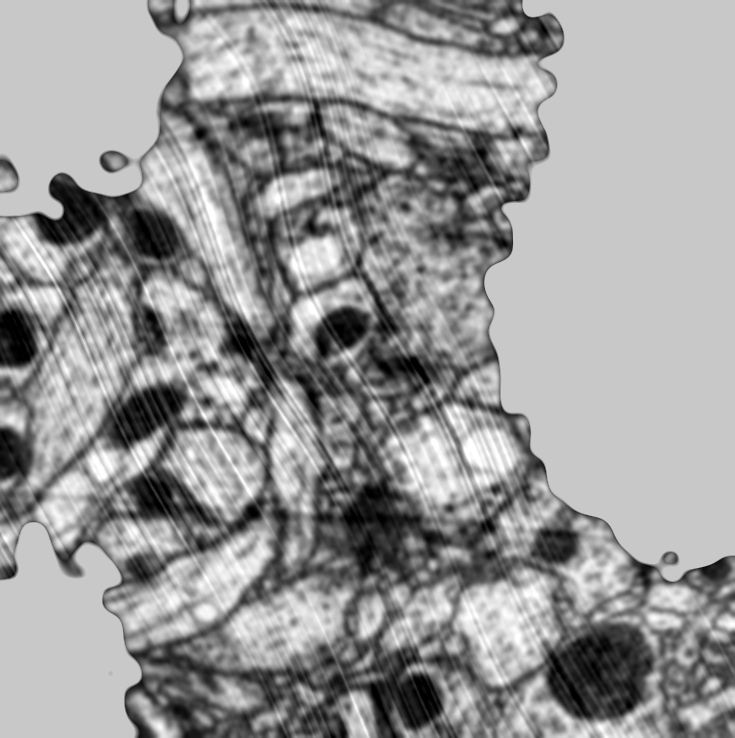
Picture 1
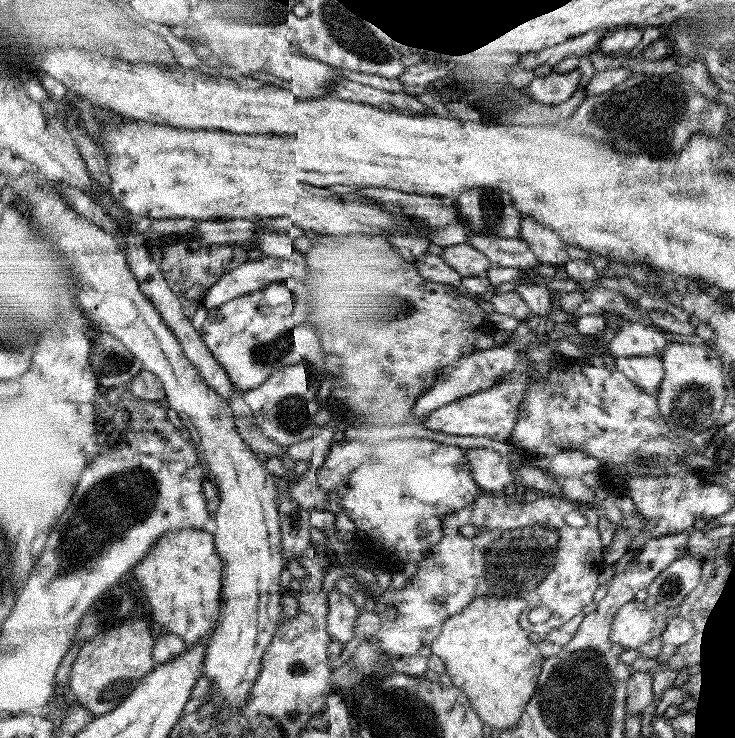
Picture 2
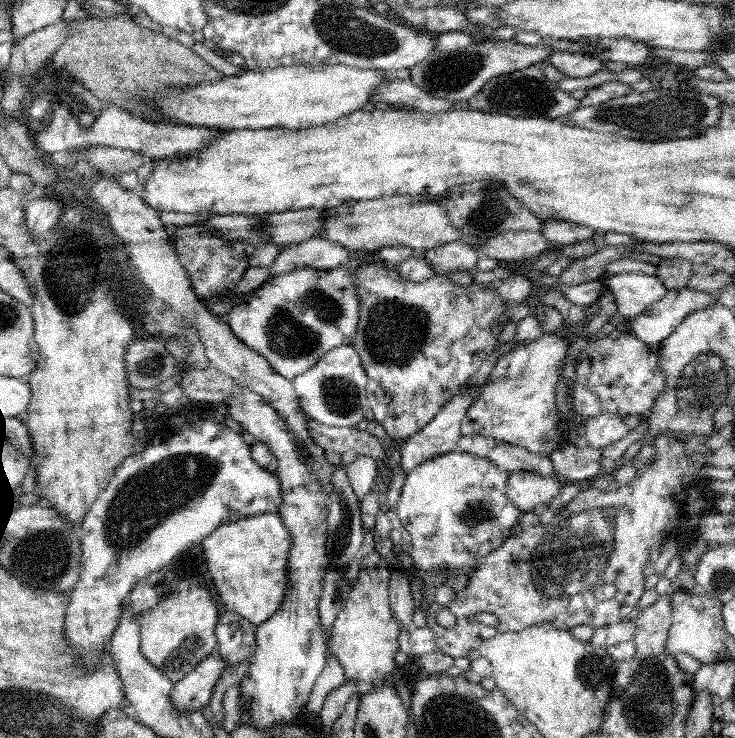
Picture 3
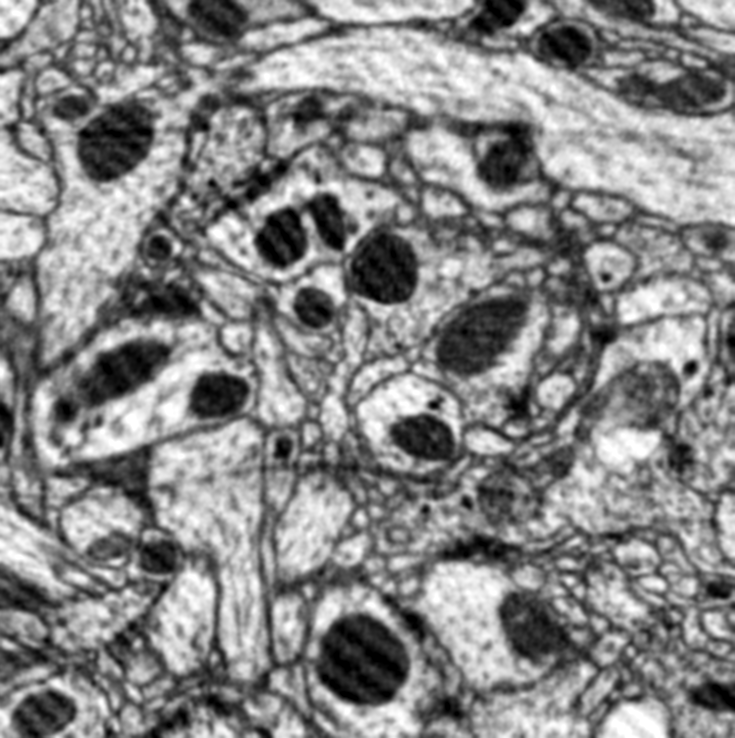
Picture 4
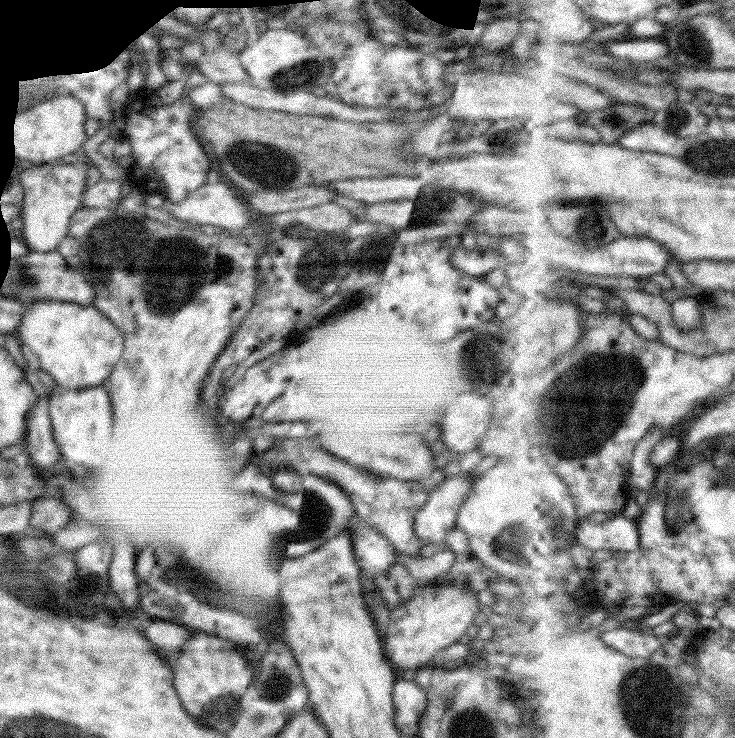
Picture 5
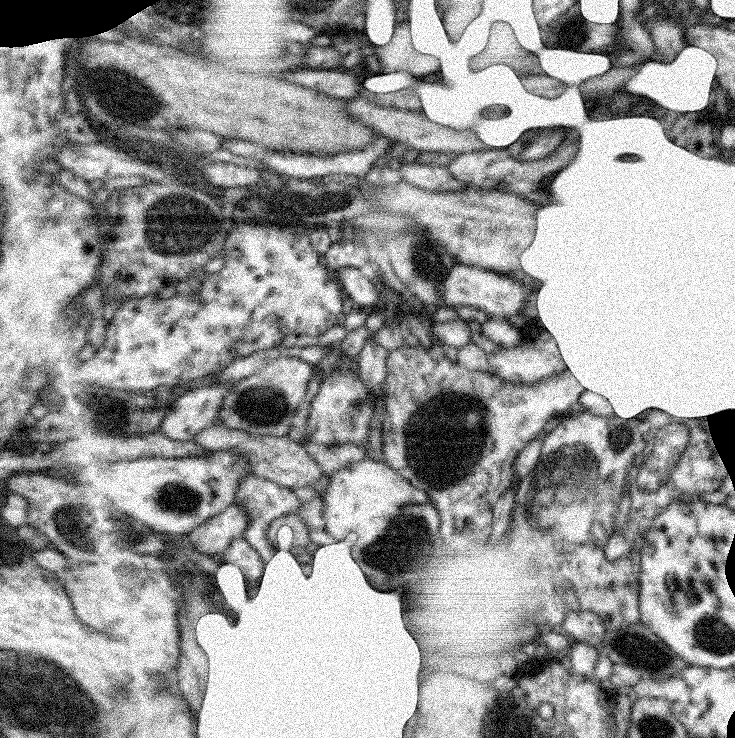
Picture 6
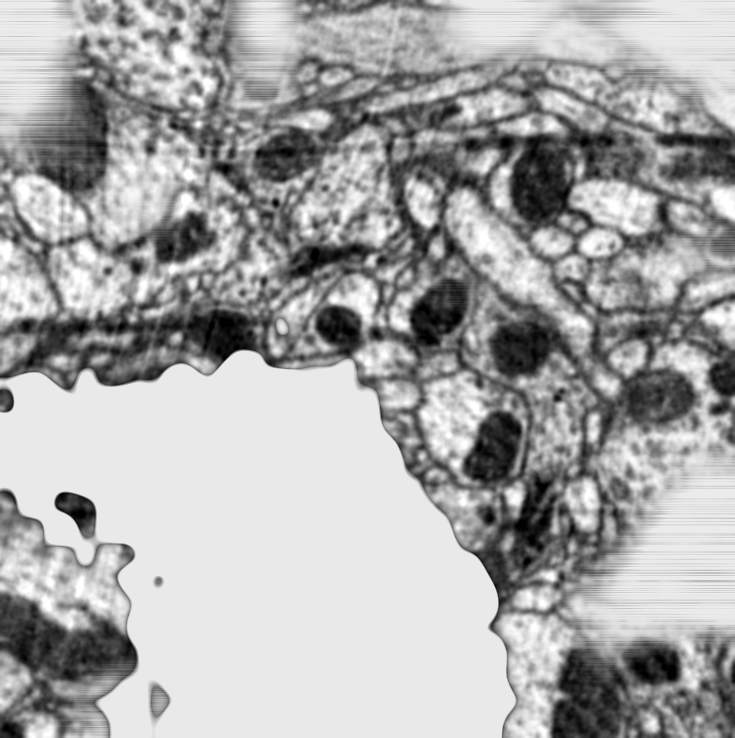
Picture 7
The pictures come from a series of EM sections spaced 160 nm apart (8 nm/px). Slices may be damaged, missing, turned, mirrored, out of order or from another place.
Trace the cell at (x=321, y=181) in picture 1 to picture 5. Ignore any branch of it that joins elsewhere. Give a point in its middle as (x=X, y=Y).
(x=476, y=264)

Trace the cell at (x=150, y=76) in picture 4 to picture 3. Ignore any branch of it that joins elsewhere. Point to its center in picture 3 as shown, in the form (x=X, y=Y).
(x=41, y=216)

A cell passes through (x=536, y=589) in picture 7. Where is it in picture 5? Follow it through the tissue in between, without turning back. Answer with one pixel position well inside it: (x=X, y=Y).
(x=637, y=644)

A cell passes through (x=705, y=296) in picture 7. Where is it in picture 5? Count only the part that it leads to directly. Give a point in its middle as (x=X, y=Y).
(x=588, y=412)

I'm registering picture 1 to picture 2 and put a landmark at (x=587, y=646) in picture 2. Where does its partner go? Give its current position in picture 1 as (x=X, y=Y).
(x=623, y=621)

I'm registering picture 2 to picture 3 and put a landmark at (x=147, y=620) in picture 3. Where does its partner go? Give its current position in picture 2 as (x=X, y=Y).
(x=89, y=649)

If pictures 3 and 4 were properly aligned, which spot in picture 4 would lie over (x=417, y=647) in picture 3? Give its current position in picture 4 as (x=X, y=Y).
(x=338, y=560)

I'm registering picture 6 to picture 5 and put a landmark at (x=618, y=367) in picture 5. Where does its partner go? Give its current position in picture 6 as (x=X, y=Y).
(x=465, y=400)

